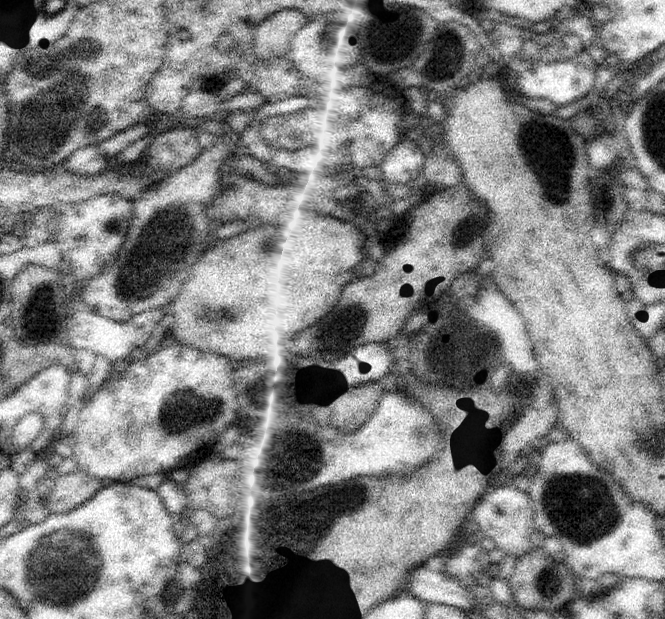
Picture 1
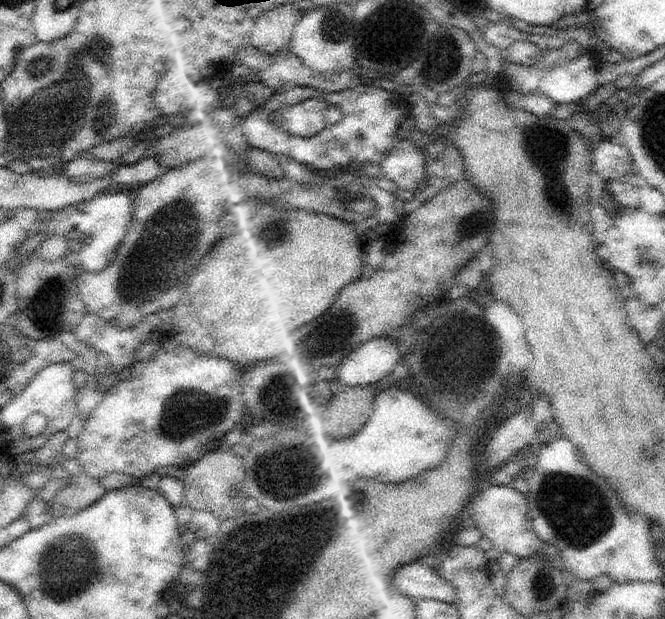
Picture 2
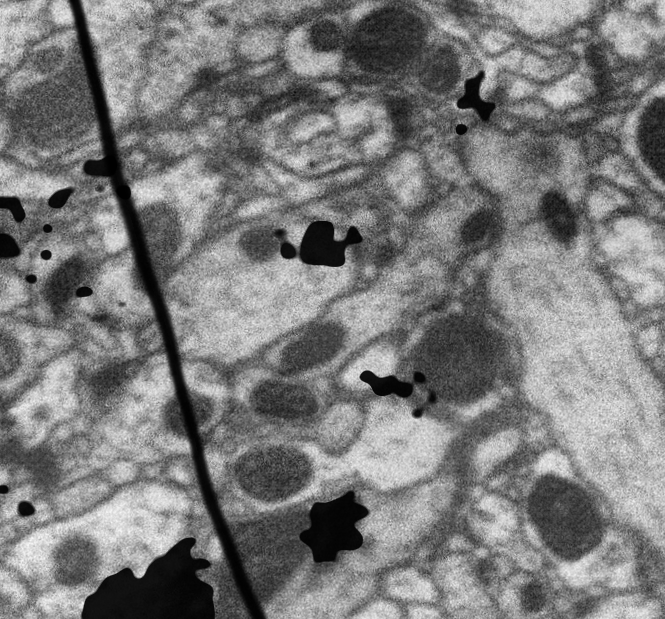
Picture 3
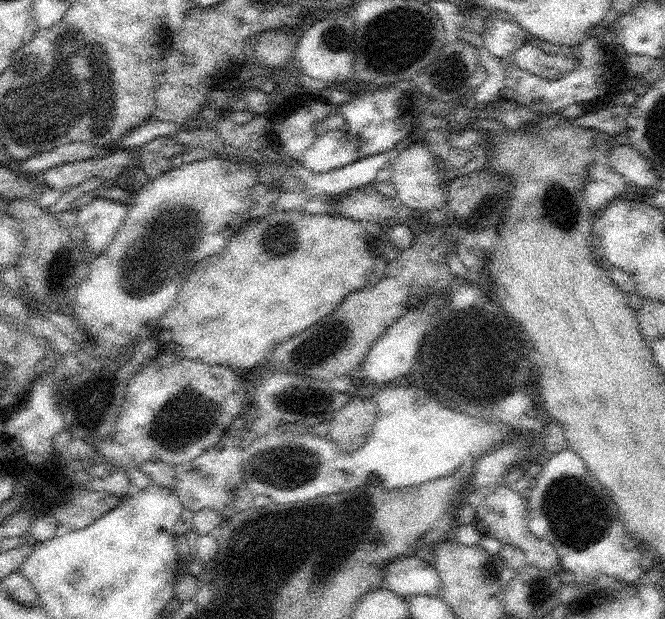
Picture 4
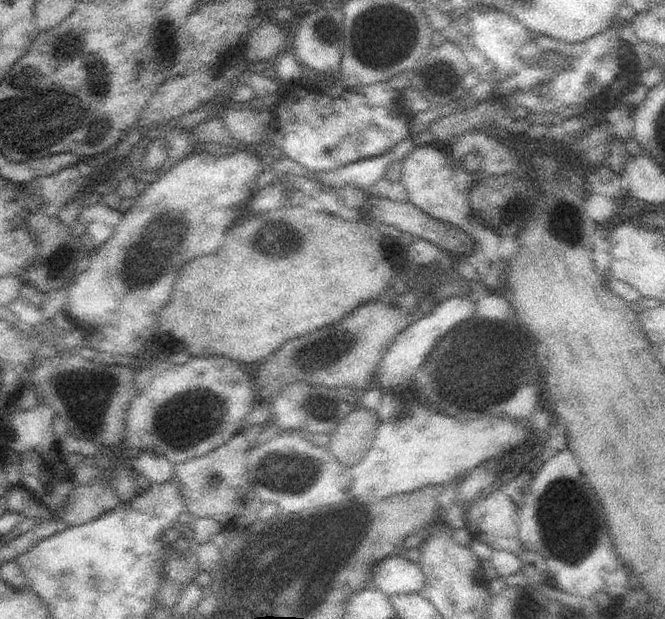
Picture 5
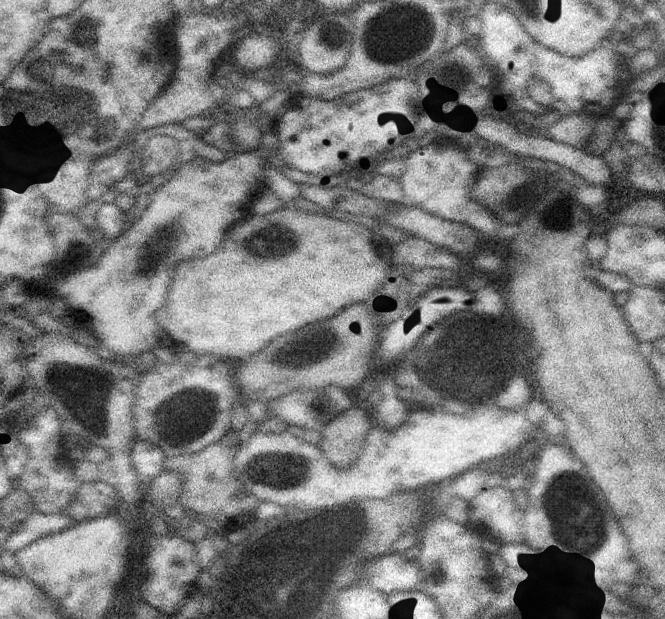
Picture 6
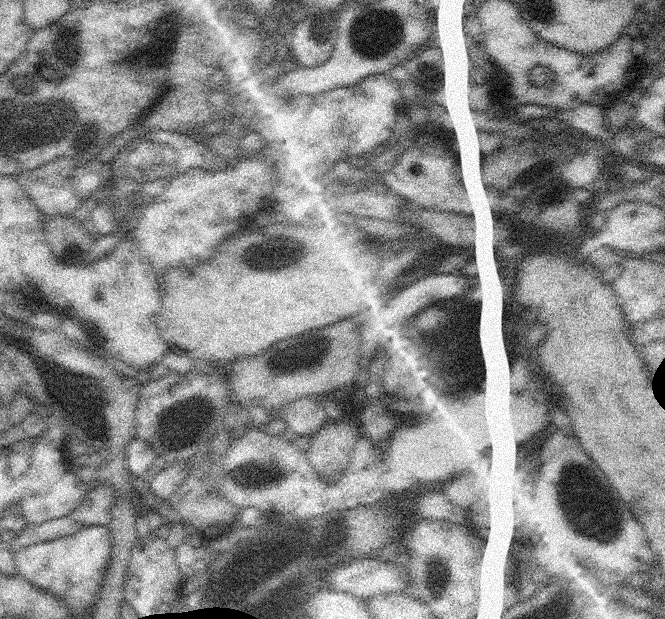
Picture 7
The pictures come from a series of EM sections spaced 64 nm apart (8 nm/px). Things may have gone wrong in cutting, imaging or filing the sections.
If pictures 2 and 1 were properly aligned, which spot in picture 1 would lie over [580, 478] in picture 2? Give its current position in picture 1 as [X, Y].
[583, 478]

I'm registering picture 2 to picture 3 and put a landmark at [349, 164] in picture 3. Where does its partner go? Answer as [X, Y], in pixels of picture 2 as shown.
[357, 156]

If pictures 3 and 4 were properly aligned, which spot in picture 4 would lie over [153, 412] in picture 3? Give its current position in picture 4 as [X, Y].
[140, 425]

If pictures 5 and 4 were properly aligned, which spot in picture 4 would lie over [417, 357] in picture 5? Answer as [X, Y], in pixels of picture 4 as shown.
[408, 346]

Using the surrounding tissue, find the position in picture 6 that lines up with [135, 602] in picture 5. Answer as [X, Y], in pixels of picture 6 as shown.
[130, 599]

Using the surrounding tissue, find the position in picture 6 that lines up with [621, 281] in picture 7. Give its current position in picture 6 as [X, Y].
[625, 306]

